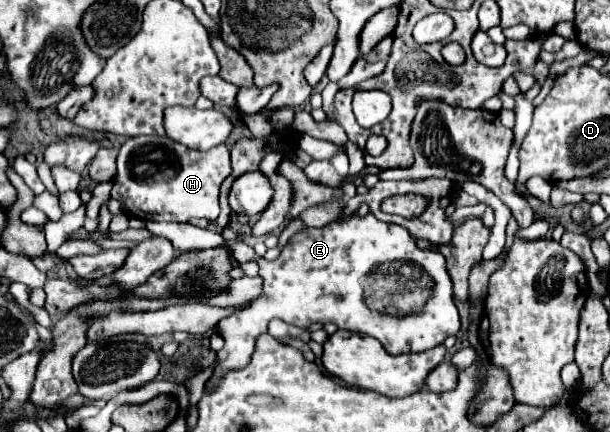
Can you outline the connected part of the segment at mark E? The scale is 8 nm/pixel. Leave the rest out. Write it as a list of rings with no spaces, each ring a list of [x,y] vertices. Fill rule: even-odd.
[[[372,213],[366,217],[352,215],[346,221],[334,221],[322,229],[308,229],[306,233],[298,233],[290,239],[288,247],[276,261],[266,261],[256,257],[254,249],[242,241],[228,241],[222,235],[212,235],[208,231],[200,231],[192,225],[176,225],[176,223],[146,223],[146,229],[154,235],[162,235],[172,239],[174,249],[178,253],[190,249],[206,249],[224,245],[232,249],[234,259],[238,263],[246,263],[256,259],[260,263],[260,277],[264,279],[264,291],[260,297],[252,301],[248,309],[242,309],[226,319],[222,319],[212,331],[224,339],[224,347],[216,353],[216,369],[206,383],[206,391],[214,391],[220,375],[224,371],[236,371],[250,363],[250,357],[256,349],[258,335],[268,331],[268,323],[272,319],[282,319],[292,325],[308,327],[316,321],[320,323],[336,323],[340,329],[364,333],[376,337],[384,349],[392,355],[400,353],[416,353],[432,349],[444,343],[450,333],[460,331],[460,315],[454,305],[452,281],[446,271],[446,259],[438,251],[424,251],[416,247],[412,235],[392,223],[378,221]],[[392,261],[406,261],[416,263],[430,279],[432,279],[432,293],[426,297],[420,313],[410,315],[390,315],[384,311],[374,311],[364,301],[364,277],[372,275],[378,267],[392,263]]]

